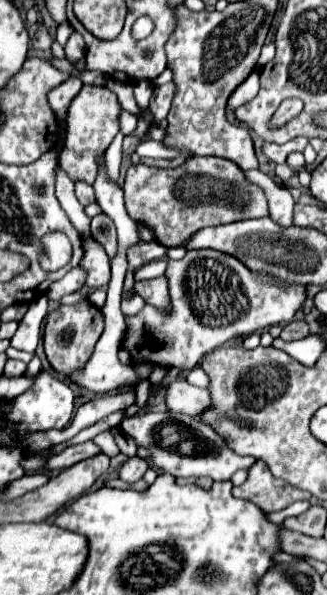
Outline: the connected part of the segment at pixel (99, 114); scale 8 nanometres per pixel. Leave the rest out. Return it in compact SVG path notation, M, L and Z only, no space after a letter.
M83 85L83 89L75 95L67 111L67 135L65 145L59 153L59 165L71 177L73 183L87 183L93 185L97 177L97 157L111 145L115 135L119 133L119 115L121 105L117 95L107 87L99 85Z

